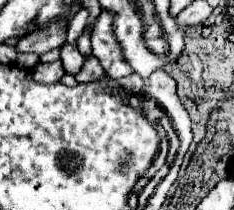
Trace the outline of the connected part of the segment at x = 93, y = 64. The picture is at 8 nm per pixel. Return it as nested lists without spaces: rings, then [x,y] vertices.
[[[92,56],[92,58],[86,58],[84,68],[82,68],[80,74],[78,74],[78,82],[94,82],[94,80],[100,80],[102,74],[104,74],[104,72],[102,72],[100,62]]]

